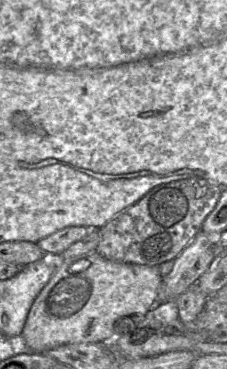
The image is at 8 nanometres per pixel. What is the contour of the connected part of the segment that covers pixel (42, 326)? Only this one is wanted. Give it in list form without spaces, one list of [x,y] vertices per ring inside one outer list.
[[[96,251],[69,259],[53,257],[55,271],[33,301],[20,335],[19,352],[44,353],[65,344],[97,343],[115,338],[115,323],[123,317],[145,316],[157,303],[163,277],[158,266],[107,260]]]

